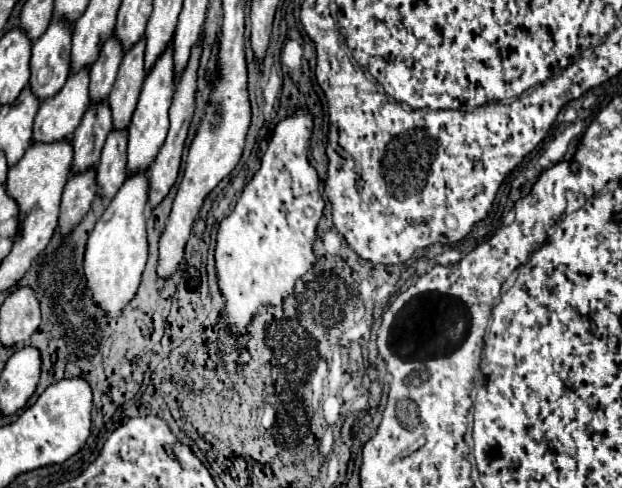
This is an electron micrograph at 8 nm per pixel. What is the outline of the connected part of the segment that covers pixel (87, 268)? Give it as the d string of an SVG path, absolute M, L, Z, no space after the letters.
M137 174L125 180L117 196L111 200L99 222L95 224L83 258L83 272L91 290L91 300L111 318L121 316L125 304L133 300L141 274L147 262L147 236L145 236L145 204L147 204L147 178Z

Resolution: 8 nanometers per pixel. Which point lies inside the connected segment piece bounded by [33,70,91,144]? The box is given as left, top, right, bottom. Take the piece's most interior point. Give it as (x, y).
(58, 117)

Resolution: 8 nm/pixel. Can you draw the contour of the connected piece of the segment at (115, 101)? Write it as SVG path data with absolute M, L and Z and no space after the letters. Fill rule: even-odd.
M145 40L137 42L121 60L115 86L109 94L109 108L113 112L113 128L123 130L129 126L129 120L135 112L141 86L145 80L143 72L143 52Z

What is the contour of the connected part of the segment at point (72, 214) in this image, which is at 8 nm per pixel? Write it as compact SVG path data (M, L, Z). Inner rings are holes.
M87 170L83 174L73 174L67 180L63 198L61 198L59 232L73 232L73 228L83 220L85 212L89 212L95 196L97 196L95 170Z

